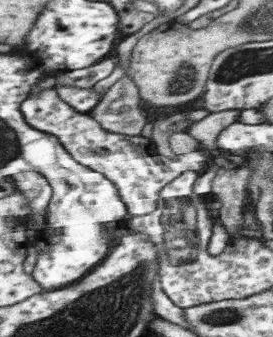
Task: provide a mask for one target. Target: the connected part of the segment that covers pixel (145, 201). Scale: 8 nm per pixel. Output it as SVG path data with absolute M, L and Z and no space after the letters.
M50 83L50 91L44 89L44 93L28 97L22 103L22 113L34 129L56 135L62 141L62 145L82 165L88 165L94 171L106 173L106 177L110 177L118 185L118 189L122 193L122 201L126 201L126 205L128 205L130 217L148 217L150 213L158 211L156 205L158 205L158 199L160 199L162 191L166 189L166 185L170 185L174 179L178 179L184 171L200 173L200 171L204 171L204 165L206 165L206 157L200 151L178 155L176 161L162 157L162 163L160 163L160 155L154 155L158 151L156 151L152 139L110 133L90 113L88 115L80 113L68 101L62 101L58 95L58 89L52 83Z

